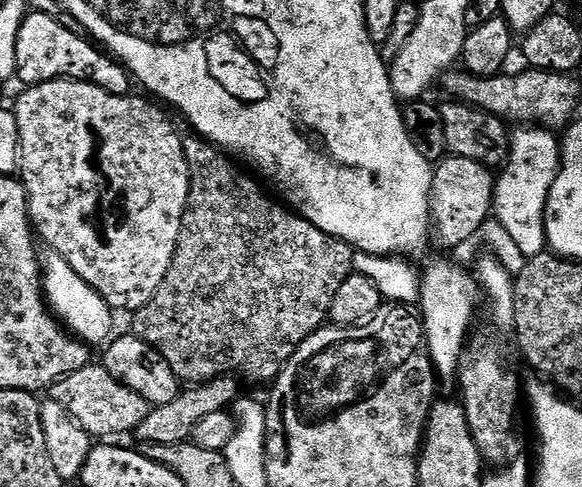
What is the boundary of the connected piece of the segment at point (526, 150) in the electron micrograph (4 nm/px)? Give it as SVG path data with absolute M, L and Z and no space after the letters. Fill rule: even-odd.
M521 125L511 133L507 163L496 178L493 213L505 227L526 258L536 257L548 248L547 203L562 165L562 142L552 130Z

